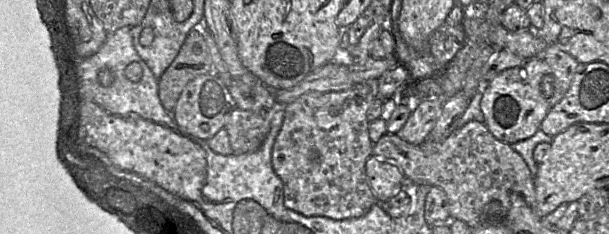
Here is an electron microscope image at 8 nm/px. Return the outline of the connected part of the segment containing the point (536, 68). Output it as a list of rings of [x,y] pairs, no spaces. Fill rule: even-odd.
[[[542,56],[527,59],[523,65],[506,69],[493,78],[482,96],[480,107],[484,123],[500,141],[513,144],[534,135],[551,106],[540,90],[545,74],[552,73],[551,67]]]

